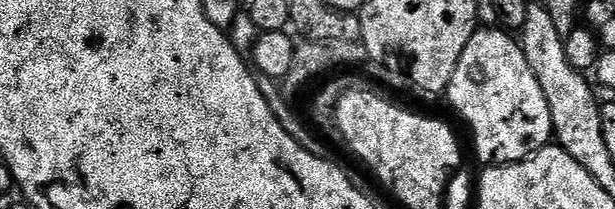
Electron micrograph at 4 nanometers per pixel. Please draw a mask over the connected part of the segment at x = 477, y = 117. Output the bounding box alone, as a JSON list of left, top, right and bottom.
[448,26,554,166]

